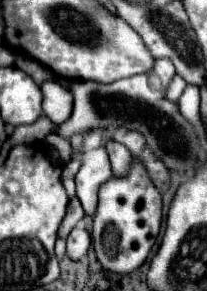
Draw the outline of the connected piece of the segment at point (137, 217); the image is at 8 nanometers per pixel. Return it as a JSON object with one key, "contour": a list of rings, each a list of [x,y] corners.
{"contour":[[[134,161],[130,173],[122,179],[112,177],[108,183],[100,187],[100,201],[94,217],[92,229],[92,245],[100,265],[106,271],[114,271],[120,275],[136,271],[150,255],[150,249],[156,243],[162,219],[162,195],[152,185],[144,165]]]}

